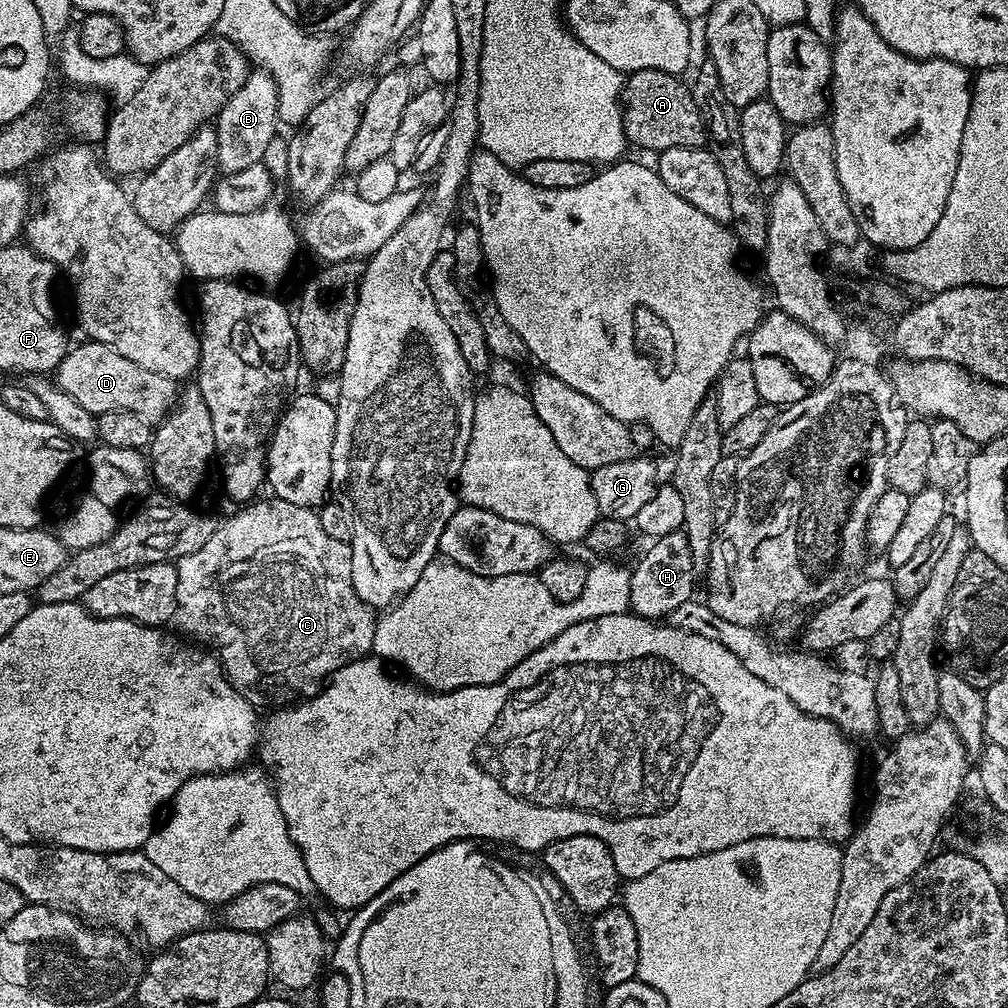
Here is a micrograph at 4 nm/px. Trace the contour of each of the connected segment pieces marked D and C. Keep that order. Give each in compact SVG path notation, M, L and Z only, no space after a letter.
M88 340L77 346L69 347L68 353L62 358L62 362L55 370L54 382L70 398L75 398L86 410L90 410L93 416L106 414L106 410L130 410L130 414L138 414L142 422L153 426L160 423L169 412L172 411L178 395L177 381L166 378L162 374L154 374L154 370L142 370L138 362L130 362L130 358L122 358L118 350L106 346L97 340Z
M267 498L257 499L243 505L241 512L233 514L229 520L221 519L216 525L214 534L194 554L186 554L181 560L175 561L178 574L178 594L176 595L177 624L189 641L211 650L218 657L220 667L224 669L228 681L236 687L257 709L264 707L273 700L276 706L284 706L289 702L299 702L315 696L324 687L329 676L337 672L343 664L348 663L352 652L352 550L351 547L335 538L330 538L322 530L322 522L318 522L316 512L306 506L294 506L294 502Z

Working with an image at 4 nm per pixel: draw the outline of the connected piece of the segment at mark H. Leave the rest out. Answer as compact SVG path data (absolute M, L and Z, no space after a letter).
M682 530L666 534L649 544L652 545L649 546L648 553L637 562L636 568L631 569L628 606L635 615L660 622L668 618L664 616L678 611L691 598L696 584L692 581L694 573L690 558L690 542Z

